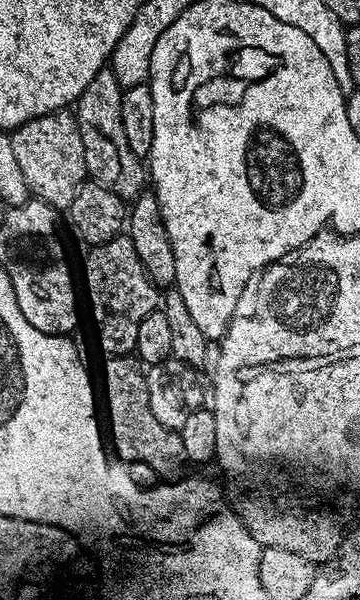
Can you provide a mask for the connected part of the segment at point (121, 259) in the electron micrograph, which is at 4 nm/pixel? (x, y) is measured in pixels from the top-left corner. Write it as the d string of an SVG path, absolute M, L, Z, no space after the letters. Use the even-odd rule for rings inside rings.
M131 236L111 237L109 241L93 244L88 257L83 258L82 265L82 289L88 292L88 305L92 308L93 317L91 320L98 326L99 332L103 336L105 333L114 344L135 346L146 315L158 308L158 286L148 273Z

